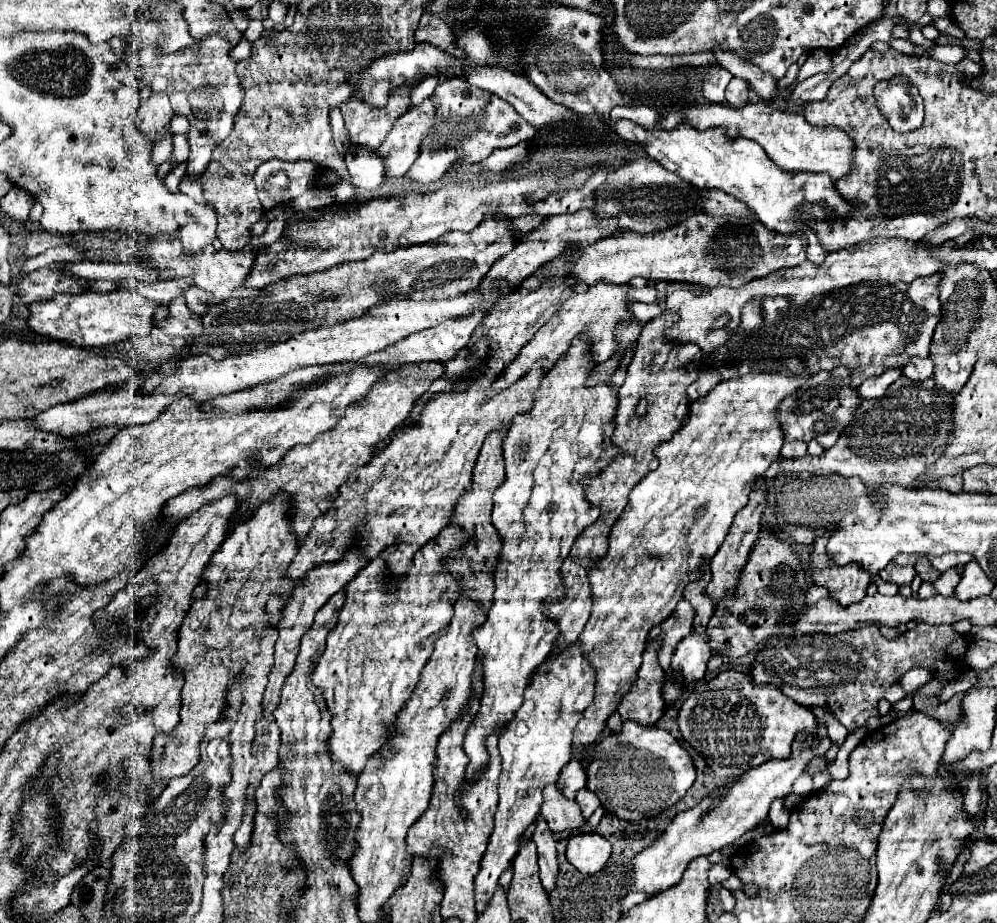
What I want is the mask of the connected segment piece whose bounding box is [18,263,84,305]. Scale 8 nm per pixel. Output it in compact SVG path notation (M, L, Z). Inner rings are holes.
M52 263L44 269L28 273L18 285L22 303L30 305L36 299L50 299L58 291L72 291L72 293L84 291L84 285L80 279L74 279L68 273L60 273L58 267L60 267L60 263Z

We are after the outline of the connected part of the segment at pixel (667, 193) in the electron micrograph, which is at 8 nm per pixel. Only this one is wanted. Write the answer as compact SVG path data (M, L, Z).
M650 157L632 159L626 167L610 173L606 185L602 185L596 195L594 207L596 215L618 215L618 225L622 231L638 233L666 229L670 223L680 223L694 211L702 211L702 207L698 207L696 187L684 179L678 179L678 175L666 171L658 161Z

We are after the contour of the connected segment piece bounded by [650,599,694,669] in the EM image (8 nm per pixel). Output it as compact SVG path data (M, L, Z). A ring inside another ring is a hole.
M682 599L682 601L676 605L674 613L672 613L666 621L662 621L660 625L656 625L656 627L650 631L650 639L654 639L656 635L664 633L664 643L662 643L660 655L658 655L658 661L660 661L660 665L662 665L664 669L670 667L672 653L674 653L676 645L680 643L680 639L684 639L686 635L690 635L690 633L694 631L692 623L694 623L694 609L692 609L692 605L690 605L686 599Z

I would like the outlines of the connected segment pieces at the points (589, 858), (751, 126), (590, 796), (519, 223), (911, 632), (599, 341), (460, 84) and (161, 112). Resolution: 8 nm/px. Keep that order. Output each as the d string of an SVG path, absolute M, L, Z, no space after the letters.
M576 833L566 841L566 857L582 873L600 871L606 865L610 853L610 843L598 833Z
M762 101L750 103L738 111L732 107L726 107L724 103L704 103L704 105L692 105L686 109L670 109L666 115L656 111L654 107L646 107L644 103L638 105L616 105L610 111L610 119L630 119L646 129L652 129L654 125L660 123L666 131L672 131L674 127L680 125L680 121L688 123L690 127L698 131L706 131L712 127L724 127L726 129L726 139L738 139L746 137L762 147L766 147L768 157L782 167L784 171L810 171L810 173L828 173L832 179L840 179L850 173L852 167L852 149L854 143L846 137L846 133L834 129L834 127L816 127L810 125L800 113L792 111L780 111L774 109Z
M580 789L576 793L576 803L580 805L580 811L582 811L582 817L584 819L590 819L590 815L600 807L600 801L594 793L590 793L588 789Z
M522 215L516 217L514 223L510 223L510 227L514 227L514 231L522 231L522 233L530 233L532 229L536 229L542 223L540 215Z
M916 623L914 629L908 629L898 639L886 639L876 625L868 625L856 631L846 631L838 635L792 635L792 637L770 637L756 655L756 663L752 669L752 679L756 683L772 683L782 689L790 699L798 701L800 705L818 705L818 707L830 707L832 715L850 731L856 727L862 727L868 717L878 715L878 702L883 698L886 687L914 667L922 667L930 671L934 679L940 681L940 691L936 695L922 695L920 691L914 693L914 709L922 711L926 715L932 715L946 727L956 727L956 723L962 721L962 699L966 693L958 693L950 697L948 701L940 701L942 689L946 689L950 683L958 681L966 671L970 671L966 663L966 651L972 647L972 641L954 631L952 625L928 625L928 623Z
M598 281L596 285L590 285L588 291L584 295L576 295L574 299L564 301L562 309L558 313L552 315L552 319L534 335L534 339L530 343L526 343L522 347L522 351L518 353L518 357L506 367L504 375L500 381L494 383L494 389L504 389L510 387L512 383L516 383L526 371L530 371L532 361L538 361L540 357L546 359L544 369L550 369L556 359L560 355L566 353L566 349L570 347L570 341L586 331L592 339L592 353L594 353L594 361L596 363L604 363L608 361L620 347L620 343L616 341L616 327L630 317L630 305L624 301L626 293L632 289L632 285L624 283L624 285L614 285L614 283L606 283L606 281Z
M456 77L442 79L434 89L432 99L434 103L438 103L436 123L430 135L422 141L420 157L408 171L408 175L418 183L440 179L454 161L478 163L490 157L492 151L514 147L534 135L534 127L530 127L530 123L522 119L522 115L518 115L510 103L506 103L498 95L470 85L468 81Z
M150 93L148 101L140 105L140 109L134 113L134 123L140 131L148 133L150 139L158 139L158 133L168 129L170 119L174 117L174 111L170 107L166 93Z

